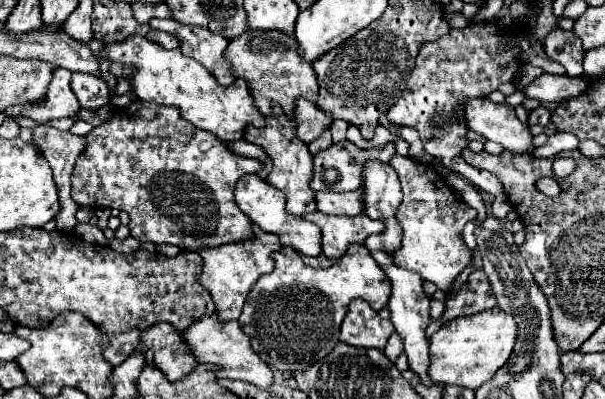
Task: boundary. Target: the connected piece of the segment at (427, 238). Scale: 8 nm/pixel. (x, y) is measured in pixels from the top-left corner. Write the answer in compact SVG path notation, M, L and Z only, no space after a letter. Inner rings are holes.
M395 154L389 164L399 174L403 188L403 202L397 210L397 220L403 228L403 244L393 256L395 264L419 272L423 280L447 292L453 288L459 274L473 262L473 252L463 242L461 232L467 222L477 218L477 210L455 198L451 186L429 164L401 154Z

